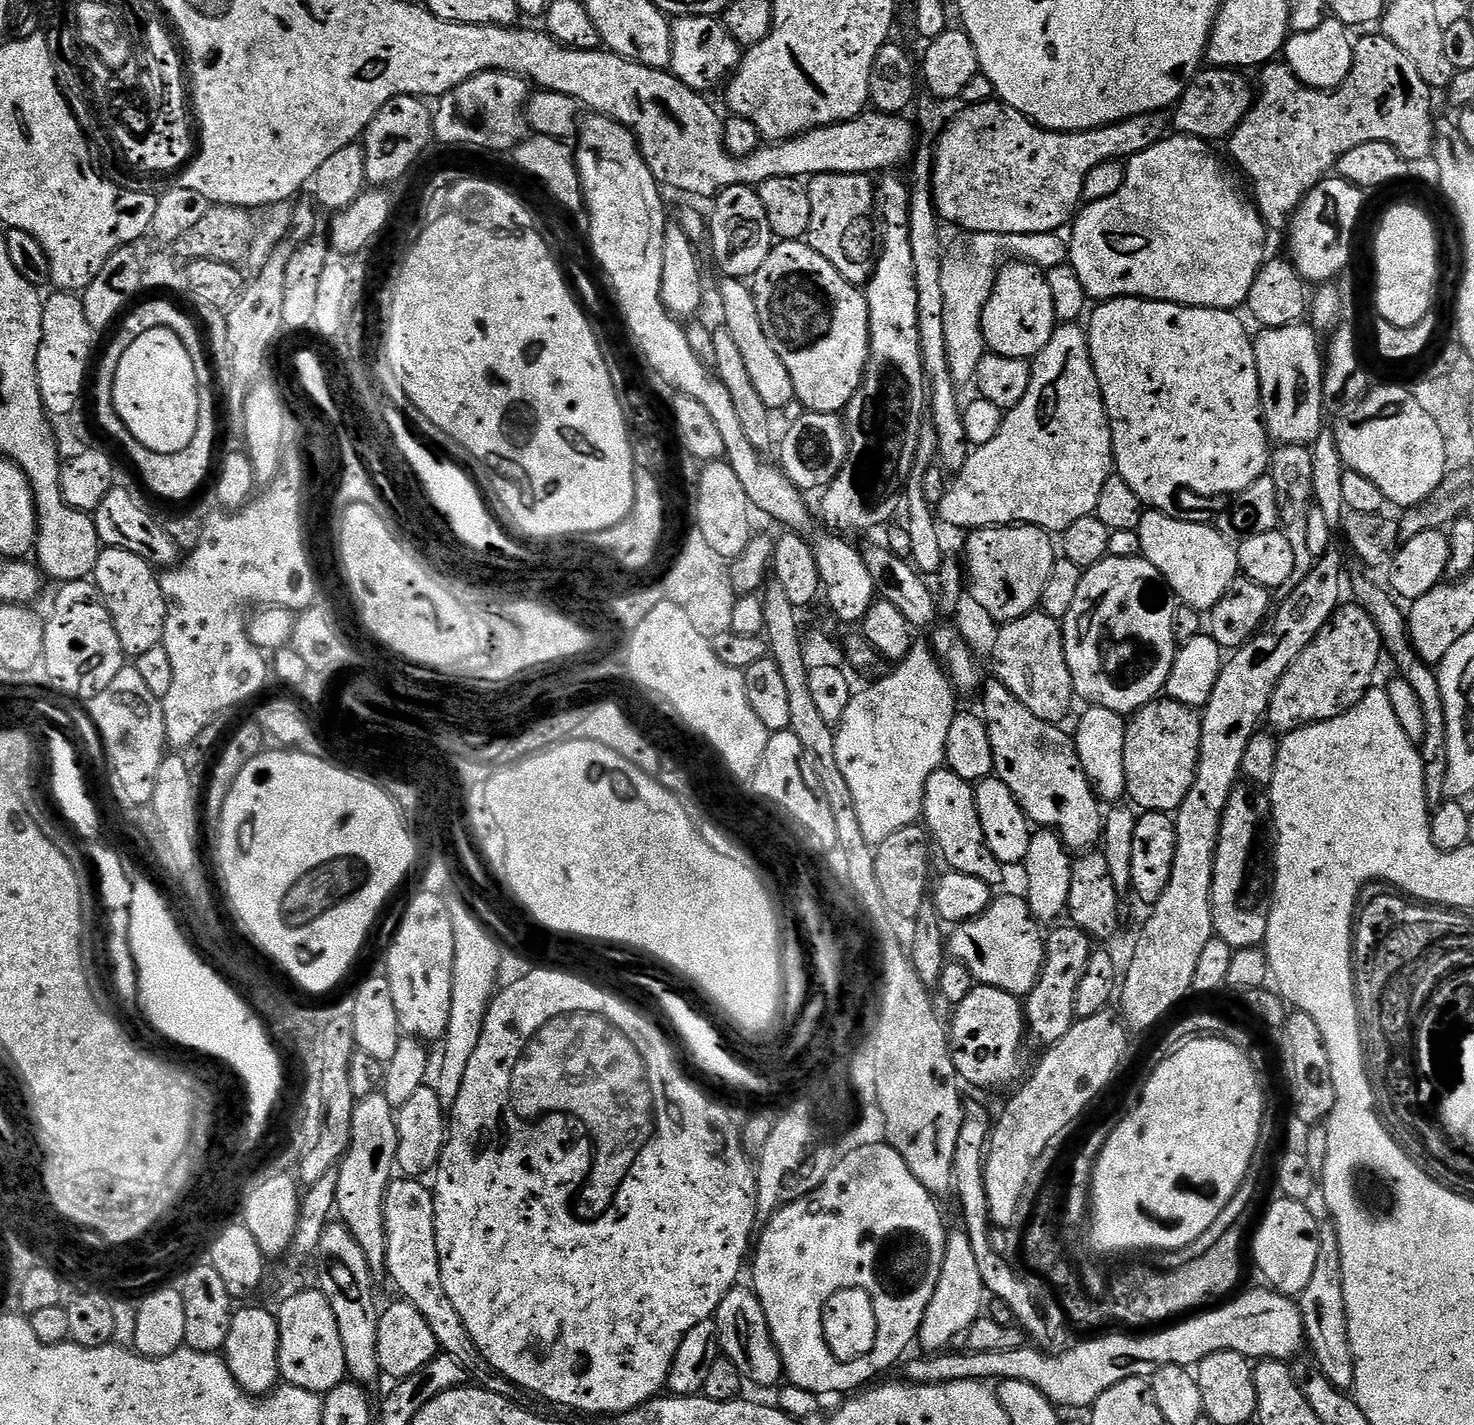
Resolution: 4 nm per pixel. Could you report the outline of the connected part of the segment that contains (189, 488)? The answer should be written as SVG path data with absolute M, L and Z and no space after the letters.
M142 302L137 303L119 321L118 327L111 333L112 341L104 348L100 369L97 372L95 369L96 420L100 423L101 430L132 459L132 464L140 471L145 486L154 495L161 496L164 500L188 500L207 482L208 471L212 468L212 459L216 456L215 387L212 384L200 386L200 421L198 430L194 430L194 438L191 440L190 446L186 446L186 450L178 450L178 454L158 454L150 451L146 446L142 446L142 442L138 442L138 438L134 438L134 434L130 434L130 430L126 430L122 418L116 413L114 394L112 393L112 383L118 374L118 362L122 362L122 354L126 354L126 350L134 343L132 336L136 336L136 328L144 328L144 305Z

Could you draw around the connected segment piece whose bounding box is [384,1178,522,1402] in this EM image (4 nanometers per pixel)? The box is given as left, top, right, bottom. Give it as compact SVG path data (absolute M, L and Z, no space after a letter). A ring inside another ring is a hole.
M416 1178L393 1179L388 1185L388 1193L384 1199L384 1225L388 1235L384 1263L386 1273L388 1272L389 1278L396 1283L397 1290L404 1295L401 1297L412 1304L414 1310L422 1314L422 1318L426 1318L426 1326L430 1326L439 1351L457 1360L466 1370L469 1381L475 1387L484 1388L490 1394L498 1394L501 1398L513 1402L519 1401L522 1390L517 1384L498 1374L490 1366L490 1362L486 1362L486 1358L470 1338L462 1318L458 1318L458 1310L454 1310L454 1302L446 1298L436 1245L436 1215L432 1188Z

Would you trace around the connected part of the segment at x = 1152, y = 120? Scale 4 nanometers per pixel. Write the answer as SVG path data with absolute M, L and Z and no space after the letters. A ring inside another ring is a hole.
M993 98L981 104L970 104L961 107L961 112L956 117L949 119L940 132L937 144L934 144L935 160L933 162L932 192L936 201L936 210L940 214L941 221L945 225L954 225L957 229L965 232L985 232L986 234L1002 235L1028 235L1042 234L1043 232L1056 232L1060 230L1064 223L1067 225L1073 219L1078 205L1084 195L1084 179L1094 166L1098 166L1107 160L1118 160L1121 158L1131 158L1144 152L1150 146L1154 146L1158 141L1164 139L1170 128L1170 120L1164 112L1147 112L1138 114L1129 120L1119 120L1116 124L1108 124L1105 128L1091 128L1085 132L1052 132L1049 128L1042 128L1039 124L1034 124L1018 110L1014 110L1010 105Z

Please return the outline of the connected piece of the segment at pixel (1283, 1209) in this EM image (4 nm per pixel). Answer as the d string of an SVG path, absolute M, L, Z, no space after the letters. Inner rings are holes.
M1276 1198L1268 1208L1260 1229L1250 1240L1250 1256L1256 1259L1256 1268L1267 1283L1283 1296L1299 1297L1314 1275L1314 1261L1318 1259L1318 1238L1321 1221L1316 1220L1309 1205L1302 1200Z

